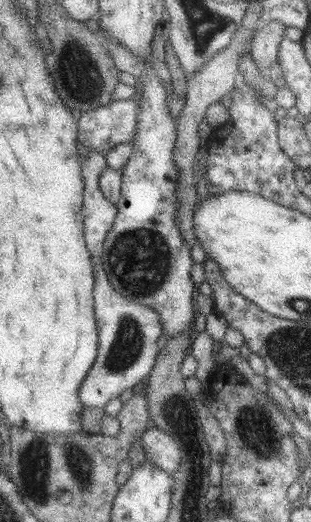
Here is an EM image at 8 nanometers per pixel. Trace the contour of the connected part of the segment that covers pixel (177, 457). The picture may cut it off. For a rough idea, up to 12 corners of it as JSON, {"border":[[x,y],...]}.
{"border":[[146,429],[141,440],[145,462],[170,476],[182,453],[168,433]]}

